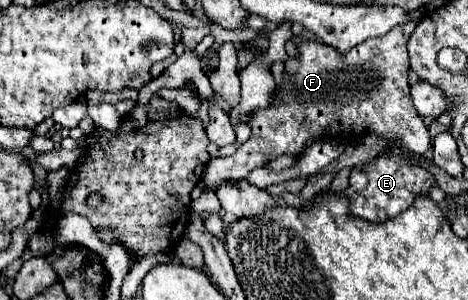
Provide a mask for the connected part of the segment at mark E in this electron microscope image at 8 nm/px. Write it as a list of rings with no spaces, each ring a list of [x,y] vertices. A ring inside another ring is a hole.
[[[378,158],[370,162],[364,170],[350,172],[350,186],[346,188],[346,196],[352,202],[352,214],[370,222],[384,222],[400,212],[404,212],[416,194],[428,194],[428,190],[436,186],[436,178],[430,170],[408,166],[398,158]]]

